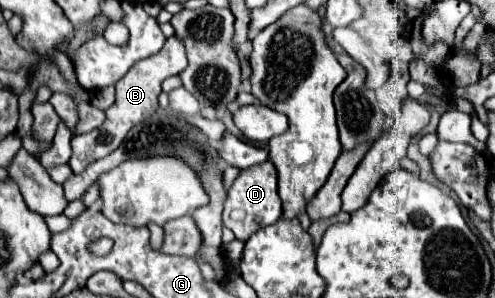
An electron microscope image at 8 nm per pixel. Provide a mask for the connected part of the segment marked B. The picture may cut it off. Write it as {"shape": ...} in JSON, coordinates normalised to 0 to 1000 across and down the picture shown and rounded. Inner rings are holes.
{"shape":[[[345,121],[313,188],[273,208],[273,221],[232,282],[232,342],[228,342],[224,362],[212,369],[212,389],[216,389],[212,409],[200,430],[192,430],[176,450],[152,456],[143,470],[147,517],[143,517],[143,537],[139,537],[139,564],[147,577],[168,577],[184,544],[224,517],[248,477],[248,463],[257,456],[257,443],[269,423],[277,423],[281,409],[289,409],[293,396],[301,396],[317,369],[317,322],[325,315],[325,275],[341,255],[362,248],[374,228],[378,228],[374,161],[354,121]]]}

